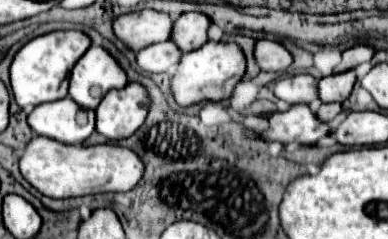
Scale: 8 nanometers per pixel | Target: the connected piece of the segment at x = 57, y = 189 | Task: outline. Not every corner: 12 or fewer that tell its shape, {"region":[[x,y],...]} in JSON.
{"region":[[32,137],[22,177],[46,197],[130,191],[134,151]]}

